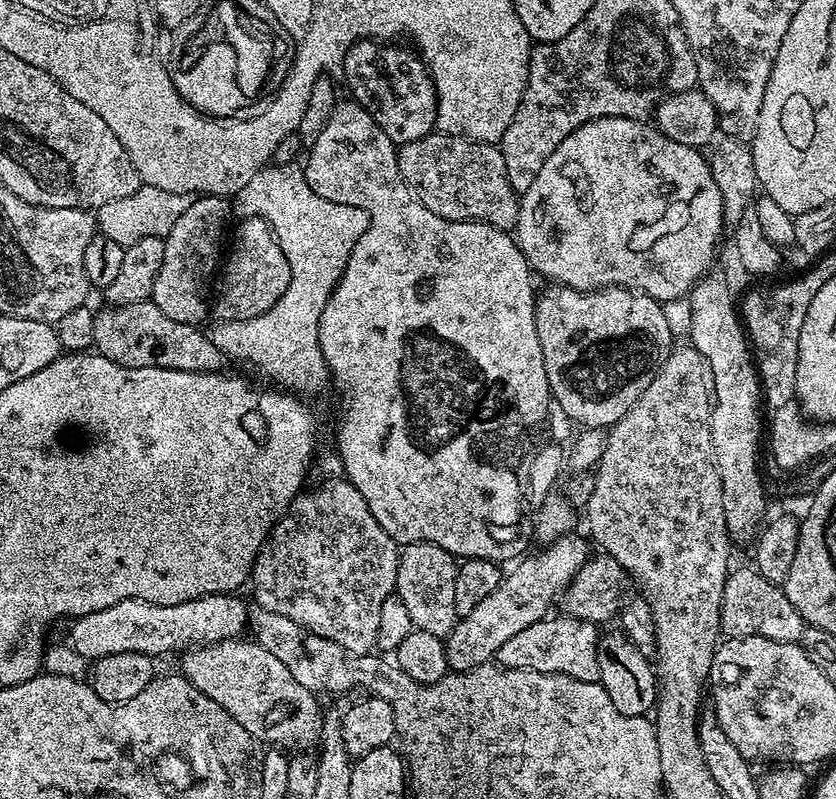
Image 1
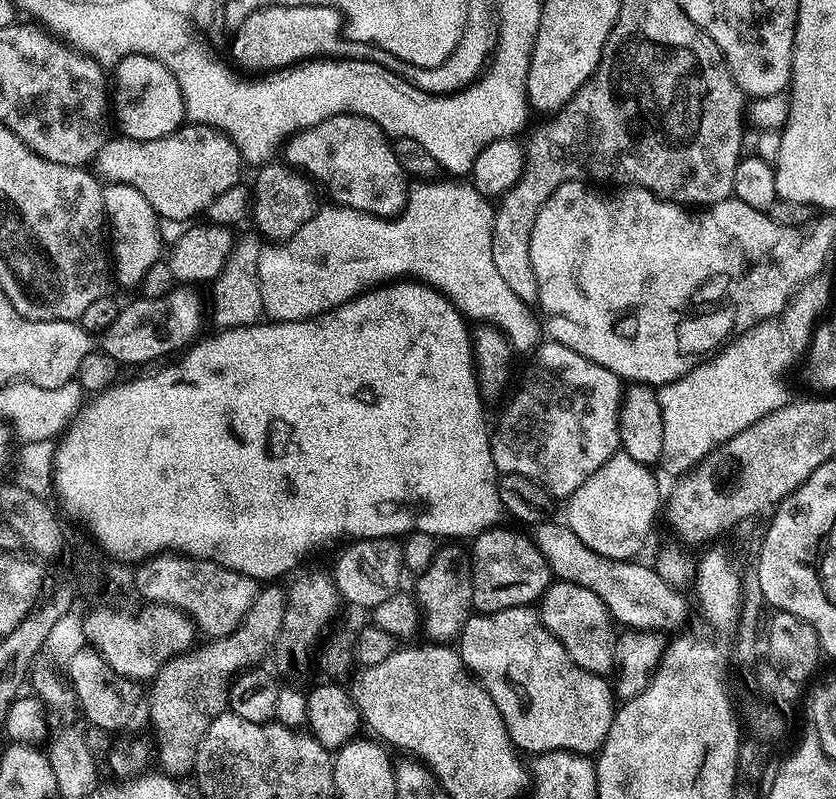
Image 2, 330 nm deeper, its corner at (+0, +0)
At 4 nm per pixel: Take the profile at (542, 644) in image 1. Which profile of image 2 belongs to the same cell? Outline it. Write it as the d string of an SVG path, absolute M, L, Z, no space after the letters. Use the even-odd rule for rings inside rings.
M525 606L469 616L458 637L458 651L468 671L490 694L494 706L498 706L498 714L502 714L504 725L508 727L508 737L521 753L599 753L618 707L617 701L612 701L613 685L608 685L601 673L575 664L570 654L566 654L562 642L544 625L535 607Z

